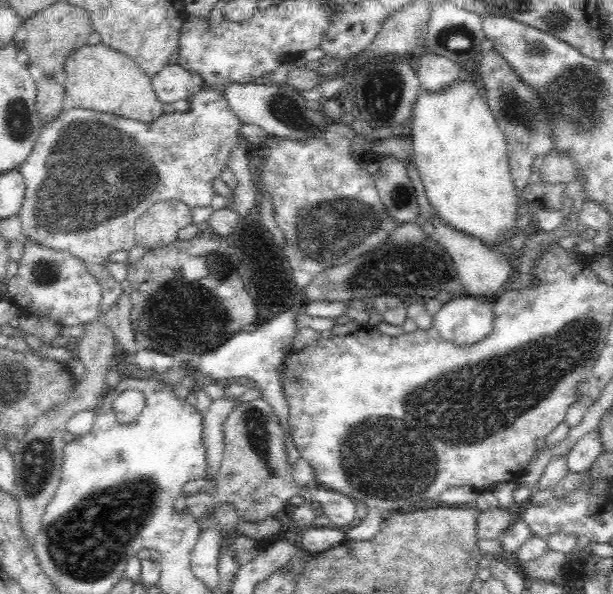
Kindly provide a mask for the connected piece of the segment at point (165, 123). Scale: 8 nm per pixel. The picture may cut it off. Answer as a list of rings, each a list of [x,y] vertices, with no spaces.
[[[201,87],[200,91],[190,100],[190,109],[183,113],[175,112],[174,114],[166,114],[158,118],[156,122],[143,124],[136,120],[125,120],[124,118],[116,118],[110,114],[97,114],[92,110],[83,110],[82,108],[70,107],[68,112],[60,114],[52,124],[47,124],[41,127],[41,134],[36,145],[33,147],[31,154],[21,164],[21,173],[24,175],[26,190],[22,208],[18,212],[18,217],[21,221],[21,229],[24,236],[29,236],[31,240],[39,242],[42,247],[48,247],[52,250],[66,251],[74,257],[82,259],[88,272],[95,276],[101,284],[100,310],[98,317],[104,316],[122,296],[120,282],[115,281],[108,270],[102,266],[108,261],[108,255],[116,250],[130,250],[135,241],[135,223],[138,218],[145,214],[159,200],[182,200],[190,209],[203,208],[211,205],[214,192],[212,188],[212,180],[216,176],[220,176],[222,168],[229,166],[229,158],[233,156],[232,148],[238,143],[243,142],[241,138],[241,121],[232,113],[226,98],[222,92],[214,88]]]

